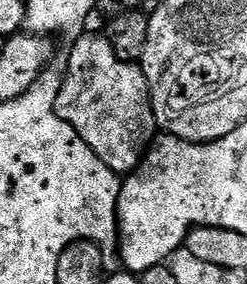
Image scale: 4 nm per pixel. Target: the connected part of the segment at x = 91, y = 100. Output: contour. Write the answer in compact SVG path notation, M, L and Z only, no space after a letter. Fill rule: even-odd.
M106 34L82 36L70 52L70 69L65 69L62 77L54 113L64 118L64 122L68 122L68 126L72 126L72 130L76 130L76 134L80 134L80 138L84 138L84 142L92 146L96 158L100 158L104 166L119 174L129 174L142 163L146 149L156 139L154 107L150 105L151 87L147 73L143 72L137 63L122 61L117 57L116 50L110 45Z

